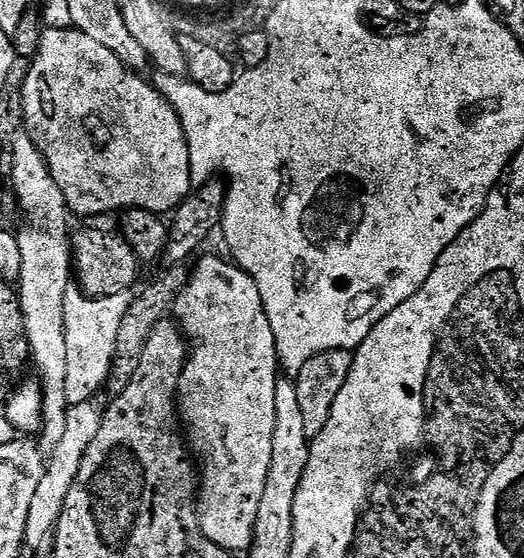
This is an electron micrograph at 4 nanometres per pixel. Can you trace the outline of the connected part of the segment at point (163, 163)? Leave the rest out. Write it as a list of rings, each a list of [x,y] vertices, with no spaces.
[[[73,28],[47,29],[39,41],[38,54],[33,58],[31,71],[34,73],[34,112],[24,112],[25,127],[34,141],[41,147],[50,172],[55,178],[60,192],[66,197],[67,207],[78,214],[106,214],[109,210],[126,212],[131,207],[150,210],[154,214],[166,216],[174,212],[192,191],[192,179],[190,177],[190,153],[186,143],[186,133],[178,114],[170,105],[170,99],[165,97],[161,89],[153,90],[130,67],[125,66],[104,44],[96,44],[92,36]]]

